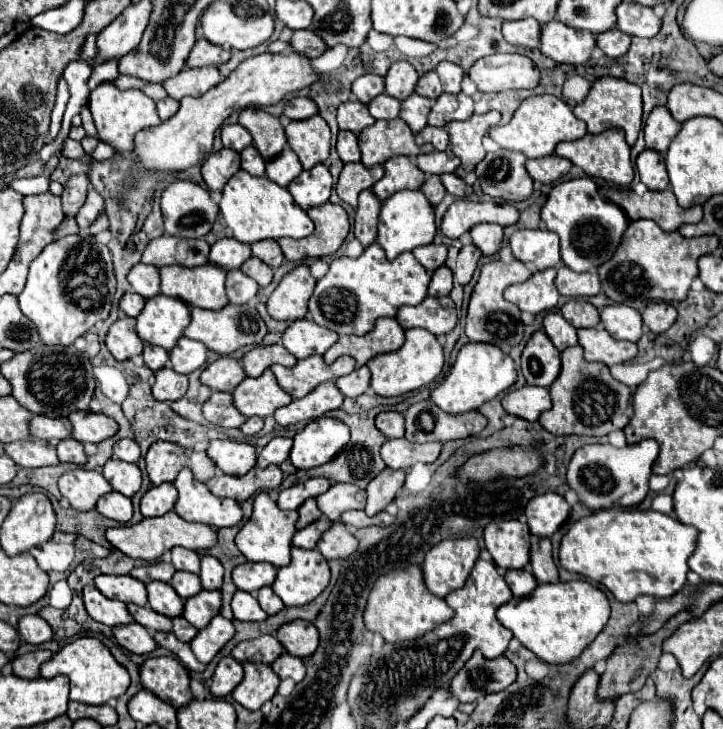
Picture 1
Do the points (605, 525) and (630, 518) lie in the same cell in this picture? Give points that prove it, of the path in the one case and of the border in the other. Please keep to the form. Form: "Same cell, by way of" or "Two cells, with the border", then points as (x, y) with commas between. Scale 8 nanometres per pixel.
Same cell, by way of (606, 519)

